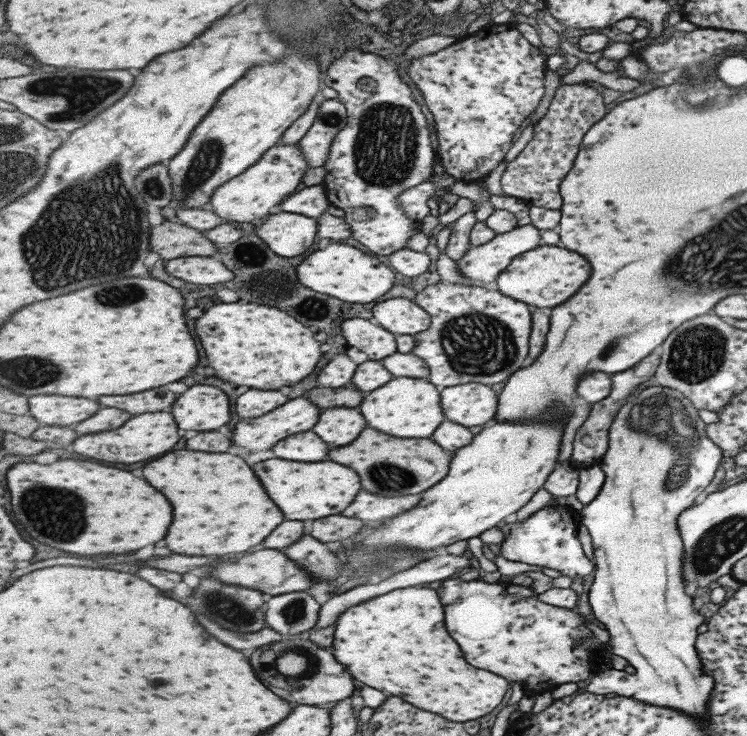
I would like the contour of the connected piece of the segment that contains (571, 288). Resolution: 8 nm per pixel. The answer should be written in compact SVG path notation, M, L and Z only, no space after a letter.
M547 245L517 256L499 275L497 289L507 296L515 297L535 307L554 309L567 302L571 296L575 296L591 278L591 272L593 272L591 262L579 252Z

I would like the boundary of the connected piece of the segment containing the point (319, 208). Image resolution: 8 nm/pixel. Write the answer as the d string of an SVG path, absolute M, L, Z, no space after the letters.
M321 182L292 195L281 204L280 208L283 211L294 212L295 214L307 215L318 219L319 216L323 216L329 210L329 206L331 205L328 189Z

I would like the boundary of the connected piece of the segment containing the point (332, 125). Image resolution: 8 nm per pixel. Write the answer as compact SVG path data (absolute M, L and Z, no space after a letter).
M327 99L321 104L316 122L300 140L309 167L325 166L335 136L348 126L348 110L339 99Z

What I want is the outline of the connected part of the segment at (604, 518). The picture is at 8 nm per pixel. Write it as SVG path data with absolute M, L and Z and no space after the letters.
M651 386L643 389L635 398L629 398L627 404L621 407L619 414L615 417L610 428L610 444L609 450L603 456L599 466L605 471L606 481L603 485L599 496L582 508L582 522L587 526L592 535L592 542L595 552L595 568L593 574L593 582L589 590L590 607L596 619L601 622L609 632L609 641L605 645L612 651L613 656L619 655L628 660L629 664L635 669L633 674L628 674L622 670L615 668L607 670L607 672L598 671L585 688L578 688L575 693L592 692L599 694L611 694L635 698L641 700L645 704L653 704L653 706L663 706L665 708L675 708L681 710L689 716L695 718L707 718L709 716L709 702L715 690L715 677L711 676L704 670L703 659L699 655L697 642L699 634L699 626L705 624L705 616L700 615L697 601L687 594L687 581L685 581L684 567L686 566L686 544L684 537L679 529L679 516L683 512L693 508L697 504L697 498L701 498L699 494L705 492L705 488L711 484L711 480L715 478L715 472L719 470L721 458L723 458L723 450L717 443L707 434L707 424L701 420L699 409L695 407L693 401L687 398L681 391L665 388L662 386Z

